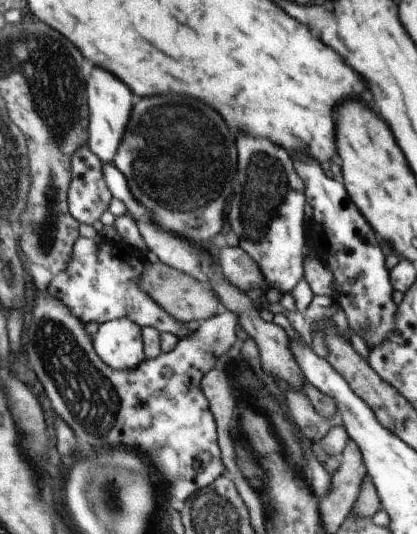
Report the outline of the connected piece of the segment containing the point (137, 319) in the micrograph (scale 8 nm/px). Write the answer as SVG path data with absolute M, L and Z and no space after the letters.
M101 235L93 238L79 237L70 264L48 284L48 294L61 300L84 324L95 322L101 325L129 318L141 328L154 327L161 333L177 334L181 340L189 338L189 326L172 316L142 288L140 283L150 264L145 251L121 240L111 242Z

